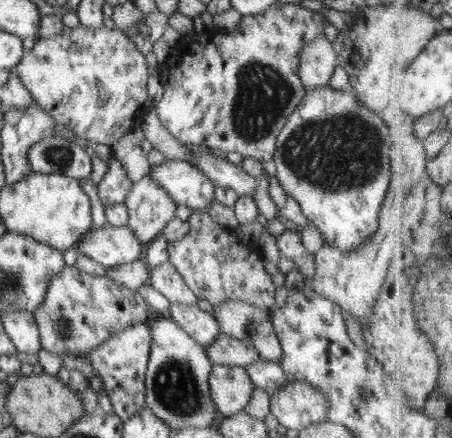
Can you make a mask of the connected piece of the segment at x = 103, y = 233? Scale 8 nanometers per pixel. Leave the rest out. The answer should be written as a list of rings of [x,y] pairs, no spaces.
[[[106,223],[99,229],[92,227],[84,233],[75,249],[108,270],[117,265],[143,260],[145,248],[146,245],[128,226],[116,227]]]

